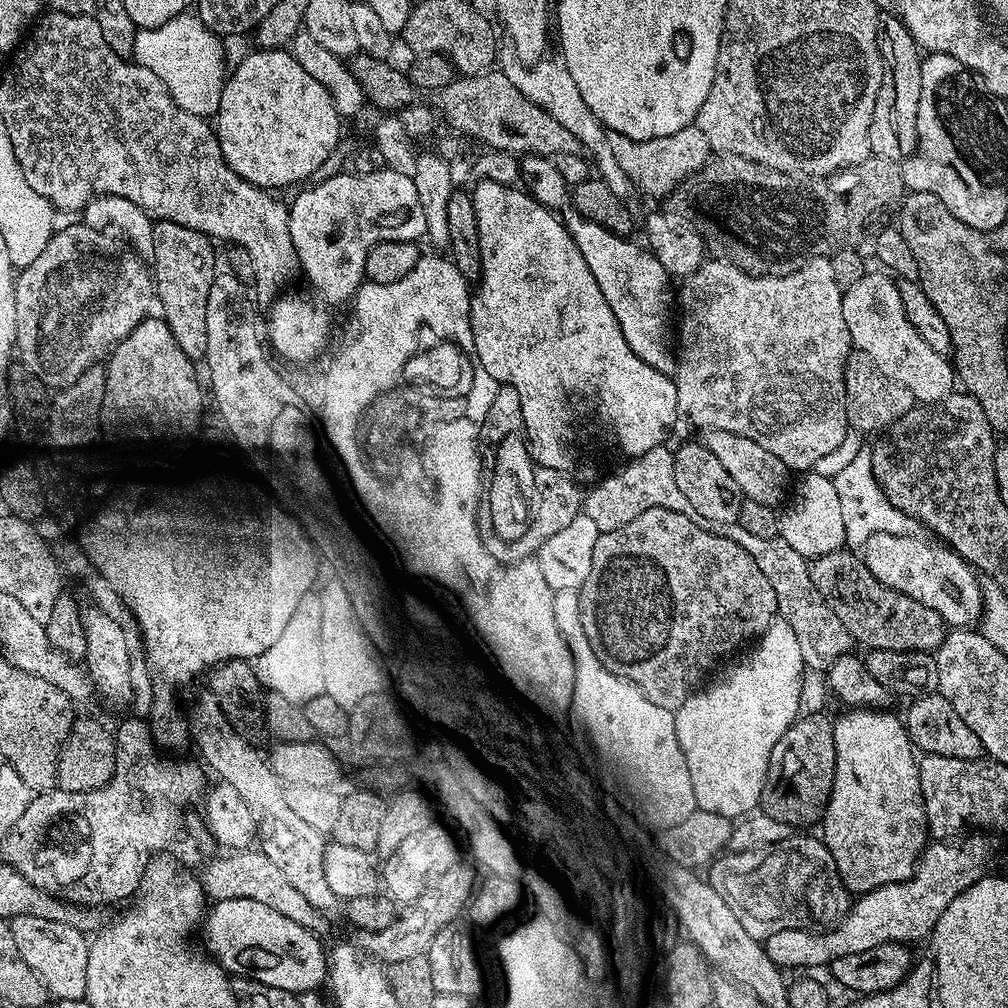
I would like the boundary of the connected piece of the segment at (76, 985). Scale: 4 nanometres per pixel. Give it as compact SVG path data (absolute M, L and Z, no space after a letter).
M13 916L10 923L18 954L22 954L26 966L42 978L49 997L56 1000L85 999L89 937L70 926L62 926L62 922L50 922L50 918Z

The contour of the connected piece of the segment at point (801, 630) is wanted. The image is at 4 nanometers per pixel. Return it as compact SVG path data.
M707 522L706 527L710 532L718 532L738 542L738 546L742 546L742 550L746 550L750 558L758 562L758 570L770 578L770 586L774 586L774 594L778 598L779 615L793 627L794 634L798 637L798 646L802 646L804 663L811 671L813 668L821 674L827 673L834 660L853 651L854 641L850 630L842 626L838 614L834 614L822 594L818 594L810 578L809 561L798 554L790 542L775 536L758 538L758 534L750 534L750 530L738 522Z

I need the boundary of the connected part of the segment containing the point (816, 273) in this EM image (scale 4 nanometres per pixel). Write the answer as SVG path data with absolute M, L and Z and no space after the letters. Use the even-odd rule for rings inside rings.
M814 256L803 261L804 264L797 272L785 271L782 276L751 276L743 272L737 264L729 260L715 258L705 259L704 265L687 277L684 284L678 288L678 308L684 313L680 316L680 328L678 324L678 351L676 352L676 371L674 379L678 390L678 402L681 413L689 416L698 427L703 430L730 430L730 434L742 434L758 446L763 446L774 454L774 458L782 458L782 462L793 473L803 474L815 469L818 458L830 454L846 438L849 430L848 415L846 414L846 362L848 355L854 351L850 330L846 330L846 318L842 315L842 298L844 292L834 282L834 266L827 256Z

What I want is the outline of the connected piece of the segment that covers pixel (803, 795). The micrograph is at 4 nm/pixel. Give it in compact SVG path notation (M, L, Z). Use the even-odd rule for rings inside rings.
M820 712L801 715L778 738L778 746L774 746L768 777L764 783L764 793L760 799L762 810L770 814L770 818L778 818L778 822L791 824L793 829L800 830L803 824L819 825L824 813L828 811L828 803L832 800L834 790L834 774L836 773L836 751L834 750L834 723L827 720Z

